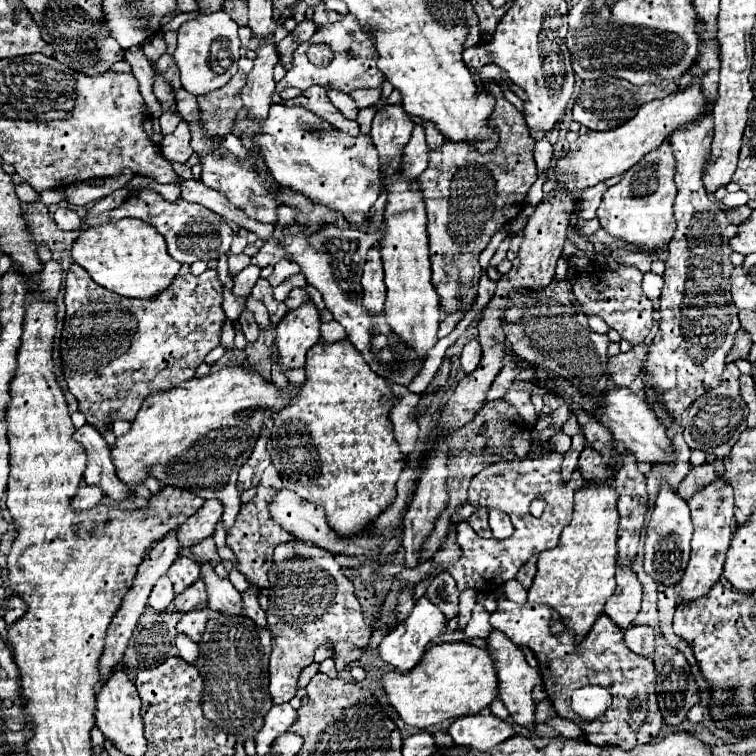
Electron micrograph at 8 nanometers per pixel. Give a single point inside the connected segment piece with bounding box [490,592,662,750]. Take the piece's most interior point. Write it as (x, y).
(603, 658)

